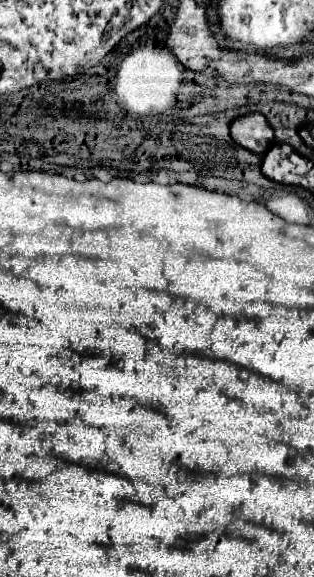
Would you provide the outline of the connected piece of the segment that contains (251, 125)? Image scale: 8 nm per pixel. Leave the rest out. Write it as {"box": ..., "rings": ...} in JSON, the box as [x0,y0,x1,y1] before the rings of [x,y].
{"box":[231,113,275,155],"rings":[[[249,113],[231,123],[231,137],[245,149],[263,155],[271,149],[275,135],[261,113]]]}

